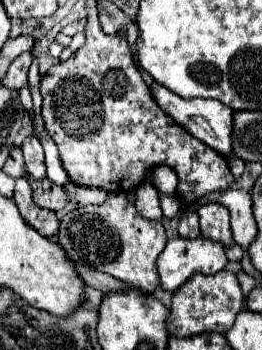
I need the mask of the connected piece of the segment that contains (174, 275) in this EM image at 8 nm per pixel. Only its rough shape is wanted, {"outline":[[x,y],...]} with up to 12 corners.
{"outline":[[176,237],[156,261],[160,287],[174,293],[194,273],[216,275],[220,243]]}

